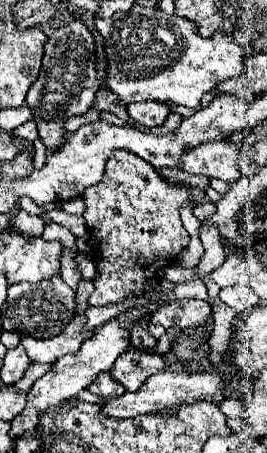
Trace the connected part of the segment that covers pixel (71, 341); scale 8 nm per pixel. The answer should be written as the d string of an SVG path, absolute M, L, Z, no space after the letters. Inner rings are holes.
M77 315L63 331L55 337L49 339L31 339L31 337L21 337L21 345L25 347L27 355L31 361L41 361L41 363L53 363L55 359L67 355L67 353L77 353L81 343L89 339L93 333L83 331L81 325L85 323L85 315Z

